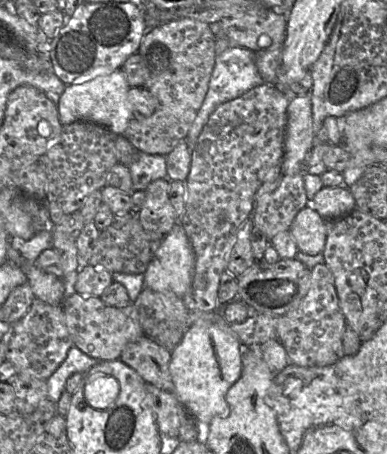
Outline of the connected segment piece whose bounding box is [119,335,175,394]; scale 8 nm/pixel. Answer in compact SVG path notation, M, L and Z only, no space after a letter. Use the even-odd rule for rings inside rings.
M146 336L128 343L119 358L135 370L146 383L175 394L170 374L171 352Z

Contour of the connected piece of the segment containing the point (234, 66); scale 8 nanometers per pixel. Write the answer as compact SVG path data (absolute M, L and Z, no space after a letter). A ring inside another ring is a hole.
M231 46L221 54L216 54L215 65L209 80L206 96L186 137L190 153L192 154L198 137L209 120L210 115L219 105L240 97L245 92L262 83L264 83L264 81L257 69L255 53L253 51Z

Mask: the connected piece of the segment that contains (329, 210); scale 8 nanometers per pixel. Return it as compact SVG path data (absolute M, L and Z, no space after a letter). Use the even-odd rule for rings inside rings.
M346 186L323 187L305 207L314 209L324 220L336 220L354 209L355 200Z

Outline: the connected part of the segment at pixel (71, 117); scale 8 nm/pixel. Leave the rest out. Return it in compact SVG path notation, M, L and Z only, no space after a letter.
M121 69L78 81L66 86L58 102L61 124L69 125L77 121L86 121L103 126L116 135L123 135L132 119L132 107L127 97L130 87Z

